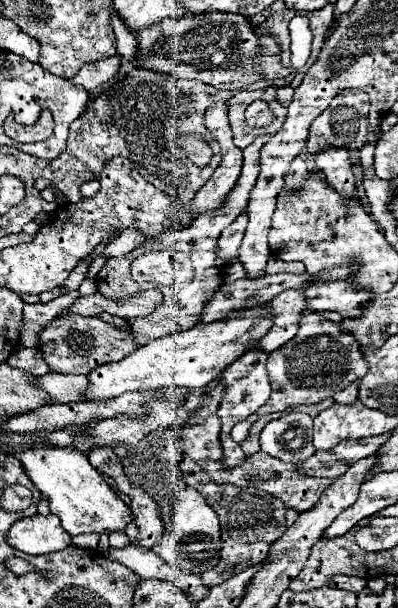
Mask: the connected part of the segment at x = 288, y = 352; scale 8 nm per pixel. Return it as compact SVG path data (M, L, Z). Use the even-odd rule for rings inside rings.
M308 312L302 314L298 334L268 356L266 370L272 384L272 396L252 416L284 412L290 406L294 408L302 404L322 402L324 398L334 396L346 384L360 380L368 372L368 364L352 334L342 332L338 324L324 320L318 312Z

